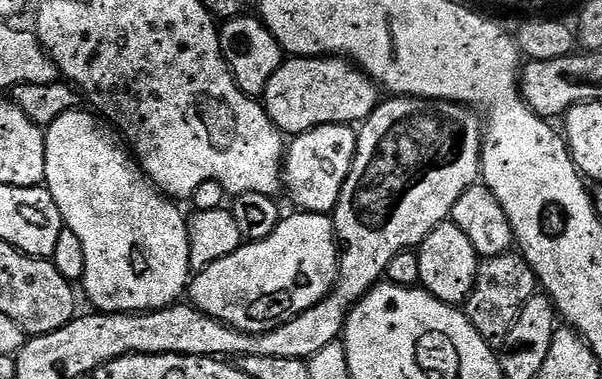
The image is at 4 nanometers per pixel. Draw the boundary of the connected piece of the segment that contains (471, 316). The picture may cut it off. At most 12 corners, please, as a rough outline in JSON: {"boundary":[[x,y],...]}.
{"boundary":[[514,250],[480,262],[465,314],[502,348],[517,313],[537,294]]}

